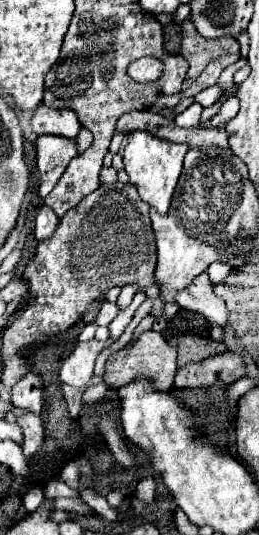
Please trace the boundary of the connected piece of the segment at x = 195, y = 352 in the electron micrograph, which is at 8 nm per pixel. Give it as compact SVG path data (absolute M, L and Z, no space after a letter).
M180 335L174 339L178 349L178 367L184 367L190 361L202 361L212 353L224 353L226 345L222 341L198 337L198 335Z

